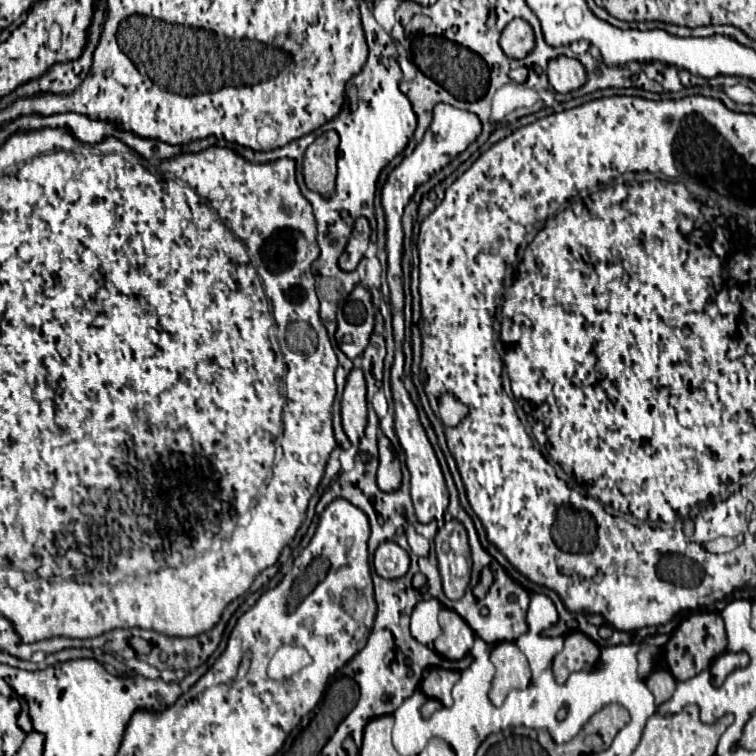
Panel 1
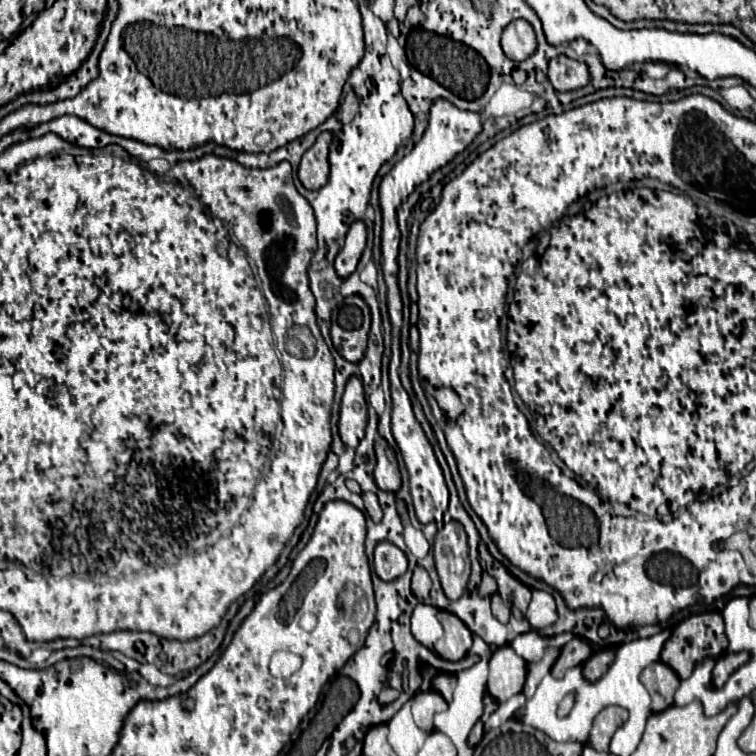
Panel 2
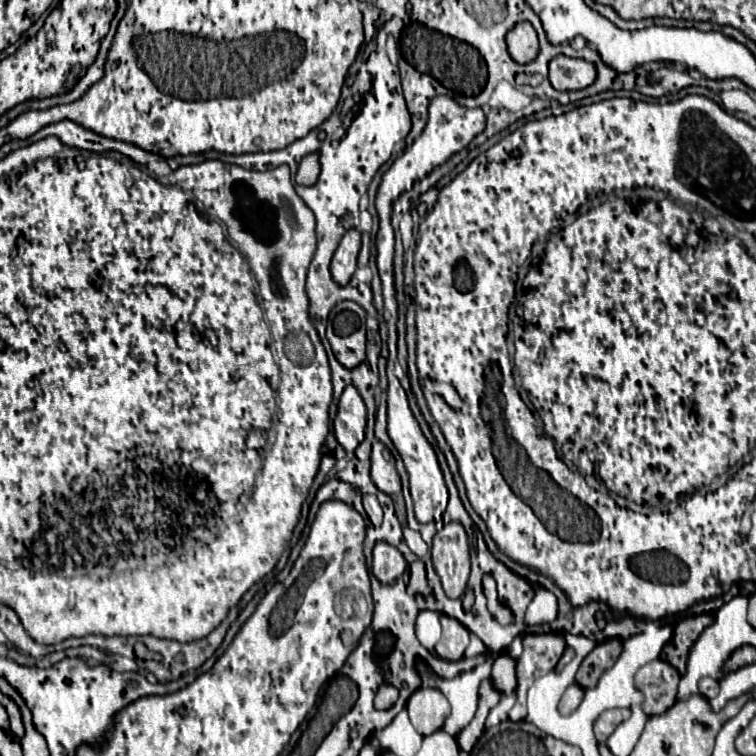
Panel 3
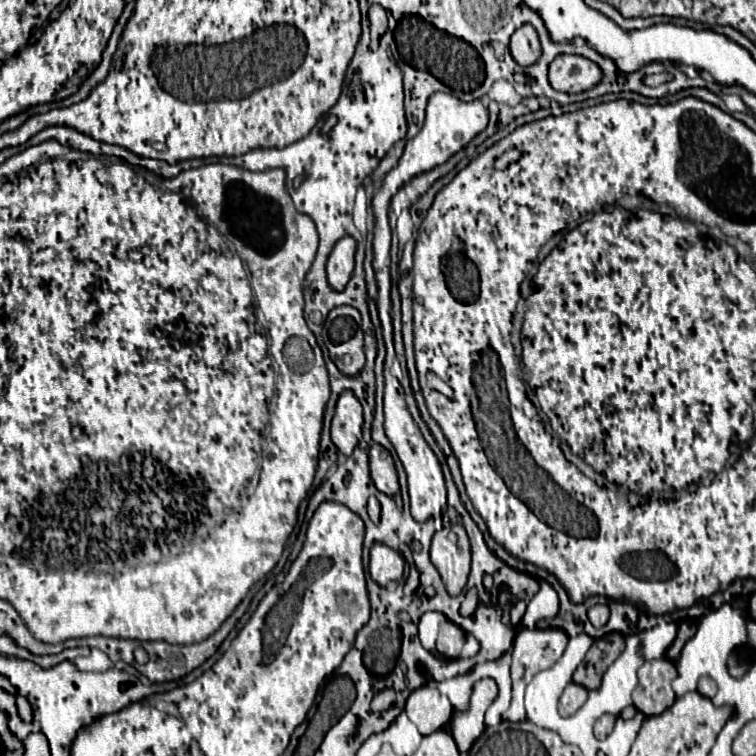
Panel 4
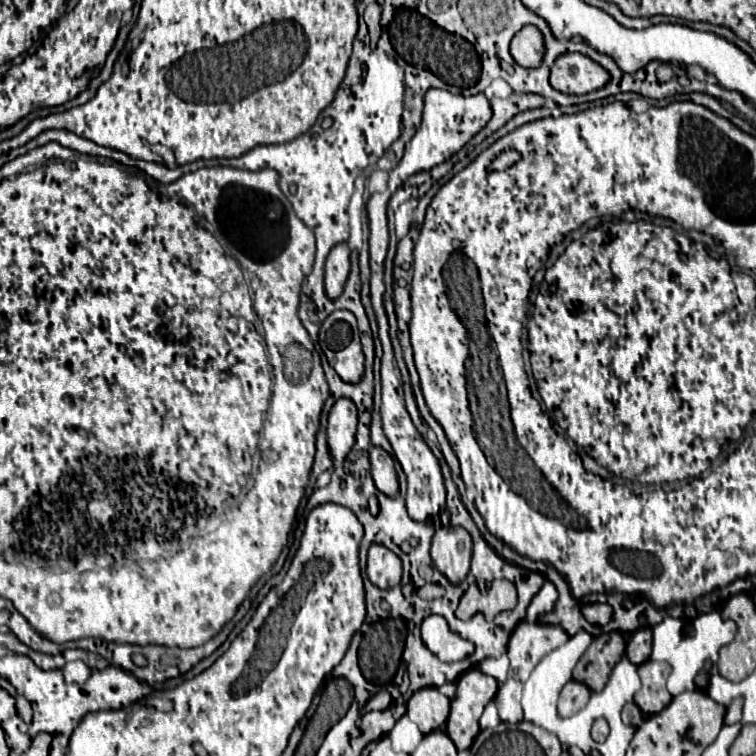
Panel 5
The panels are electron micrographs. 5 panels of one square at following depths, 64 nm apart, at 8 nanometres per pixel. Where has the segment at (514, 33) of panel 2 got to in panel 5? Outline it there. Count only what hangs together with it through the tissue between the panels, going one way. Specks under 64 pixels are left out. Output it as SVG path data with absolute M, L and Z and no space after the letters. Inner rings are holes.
M524 26L512 38L510 54L524 68L536 68L536 66L540 66L542 54L544 54L544 42L542 42L540 30L536 26Z

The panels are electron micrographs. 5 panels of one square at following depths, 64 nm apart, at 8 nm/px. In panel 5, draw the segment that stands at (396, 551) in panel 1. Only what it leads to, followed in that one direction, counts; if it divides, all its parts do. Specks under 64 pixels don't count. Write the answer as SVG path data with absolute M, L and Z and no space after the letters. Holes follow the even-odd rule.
M372 544L368 550L366 574L378 588L398 586L402 578L402 560L382 544Z

